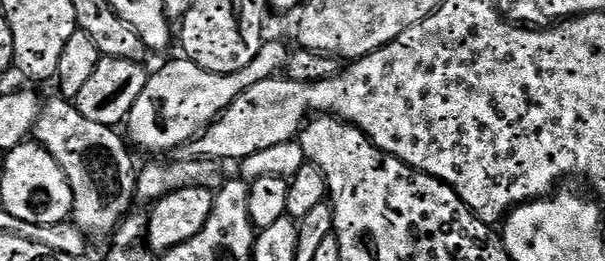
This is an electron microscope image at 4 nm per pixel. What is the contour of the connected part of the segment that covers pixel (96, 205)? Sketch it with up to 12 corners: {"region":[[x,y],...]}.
{"region":[[60,96],[35,138],[63,168],[73,225],[112,235],[135,202],[126,139]]}

